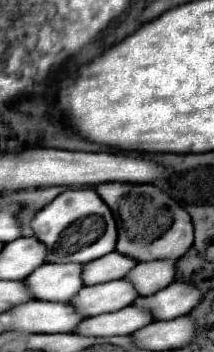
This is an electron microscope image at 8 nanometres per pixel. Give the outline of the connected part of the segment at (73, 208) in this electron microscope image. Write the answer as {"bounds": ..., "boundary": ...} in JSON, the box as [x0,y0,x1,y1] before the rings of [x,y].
{"bounds":[32,189,116,263],"boundary":[[[68,189],[40,209],[32,219],[36,237],[48,247],[48,263],[90,263],[116,249],[116,219],[94,189]]]}

